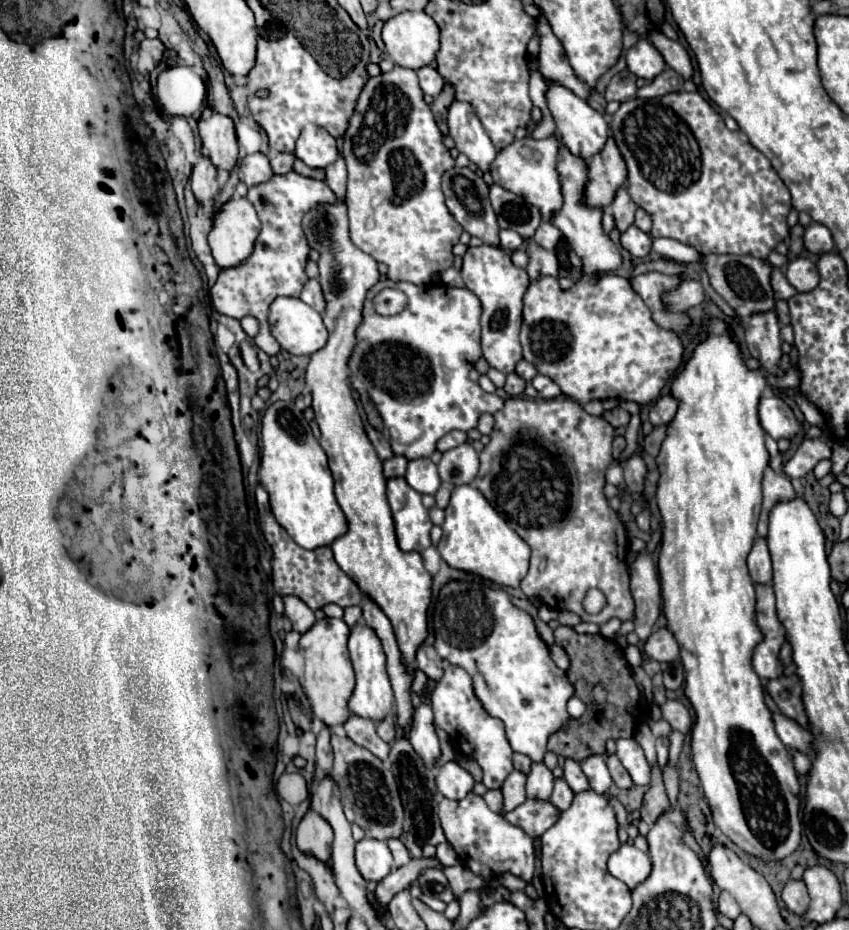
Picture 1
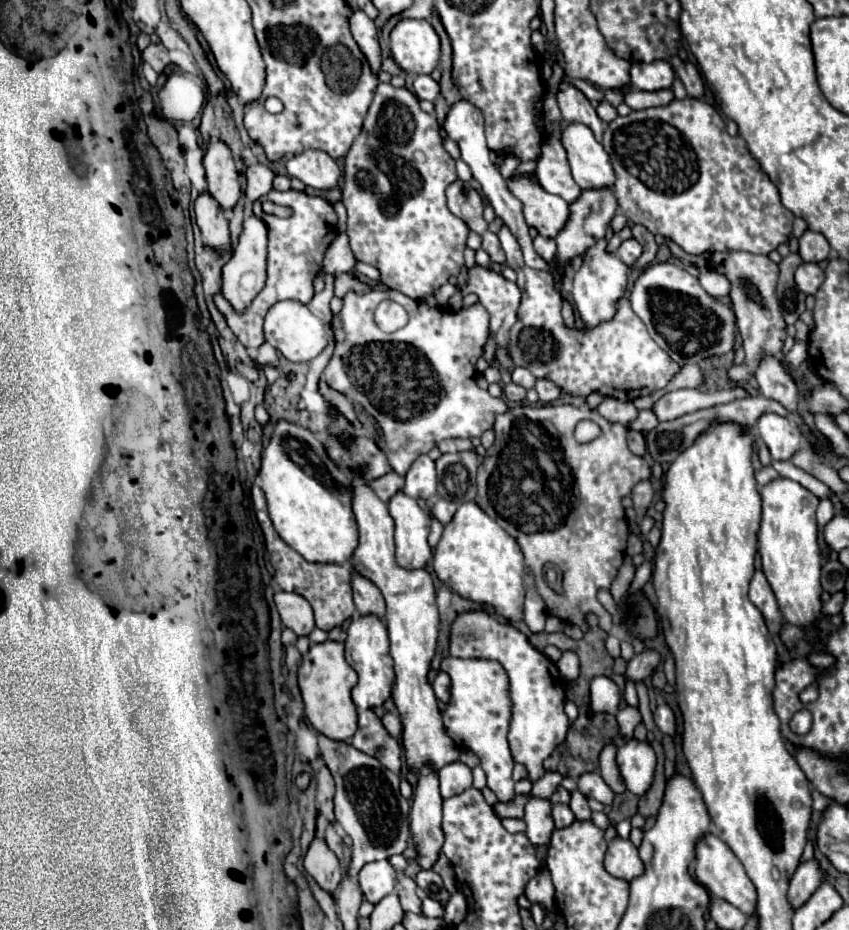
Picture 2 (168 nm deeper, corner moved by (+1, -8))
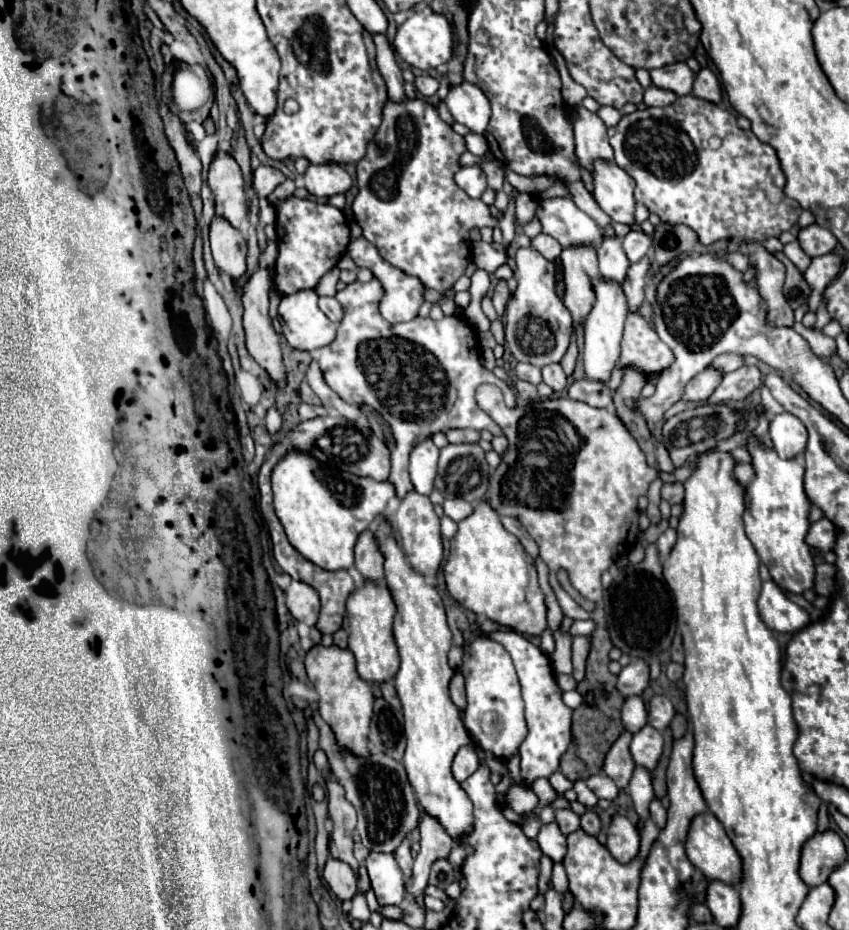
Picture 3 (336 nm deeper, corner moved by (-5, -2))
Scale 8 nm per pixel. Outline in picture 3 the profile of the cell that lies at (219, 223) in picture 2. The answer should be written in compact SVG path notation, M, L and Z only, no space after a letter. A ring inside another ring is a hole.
M216 216L210 224L210 244L218 270L228 274L232 280L246 274L246 242L242 234L220 216Z

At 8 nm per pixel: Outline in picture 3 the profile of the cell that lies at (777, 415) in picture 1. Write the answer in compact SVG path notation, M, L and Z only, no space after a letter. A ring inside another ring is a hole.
M782 412L770 422L770 438L780 458L796 458L806 450L806 426L788 412Z

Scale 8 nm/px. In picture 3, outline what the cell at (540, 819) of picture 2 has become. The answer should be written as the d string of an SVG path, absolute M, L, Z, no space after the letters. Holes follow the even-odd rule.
M546 824L540 828L538 844L546 856L550 856L554 862L562 862L566 854L566 836L560 832L556 824Z

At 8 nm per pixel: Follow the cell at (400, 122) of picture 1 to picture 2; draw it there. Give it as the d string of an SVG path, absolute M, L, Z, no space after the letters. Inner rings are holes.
M378 84L376 94L374 94L374 100L372 100L372 104L370 104L370 108L368 108L368 114L366 114L366 118L364 118L362 132L356 136L352 148L350 148L348 154L346 154L346 162L344 162L342 204L344 204L346 210L348 210L348 230L346 230L346 234L348 234L348 238L350 238L350 248L352 248L354 256L356 256L356 260L366 262L366 264L378 268L380 280L382 280L388 288L400 290L402 294L406 294L406 296L410 296L410 298L416 298L416 300L422 300L424 296L430 296L438 286L446 284L450 276L458 276L460 268L464 266L464 256L462 256L462 252L464 252L464 248L466 248L466 238L468 238L468 232L470 232L470 230L468 230L468 226L466 226L460 218L456 218L456 216L448 210L448 206L446 206L446 196L444 196L444 192L446 192L446 188L448 188L456 178L458 178L458 176L456 176L454 160L448 156L448 152L446 152L444 146L442 146L440 126L438 126L436 118L430 116L430 114L426 114L426 112L420 108L418 98L416 98L406 86L396 88L396 86L392 86L392 84Z

